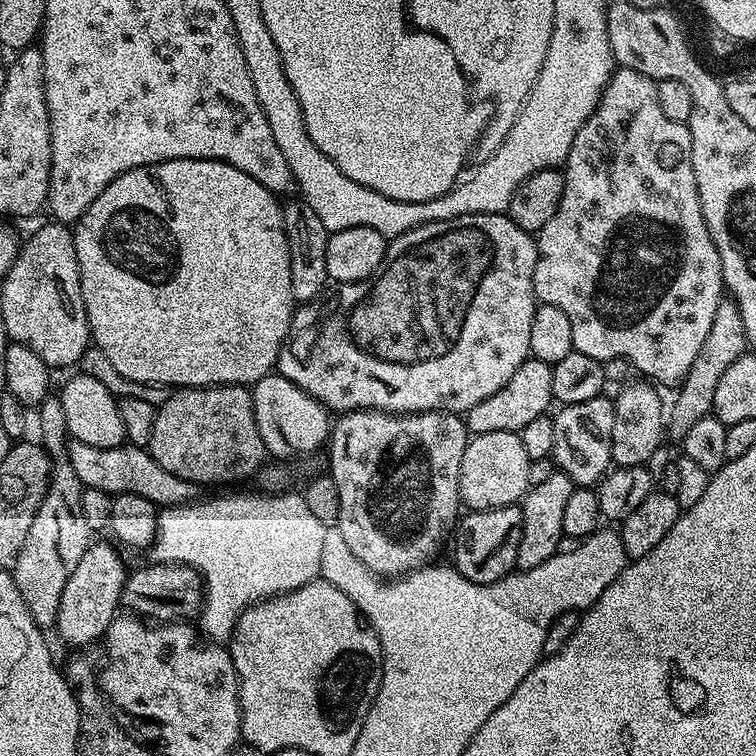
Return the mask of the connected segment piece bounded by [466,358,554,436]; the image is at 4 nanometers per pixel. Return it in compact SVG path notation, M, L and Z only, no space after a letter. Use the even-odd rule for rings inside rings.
M531 358L524 360L522 366L514 370L510 382L502 386L502 390L490 394L490 398L482 398L478 406L468 411L466 423L469 433L481 436L495 432L520 432L533 418L545 415L549 411L548 407L553 407L553 390L552 365Z

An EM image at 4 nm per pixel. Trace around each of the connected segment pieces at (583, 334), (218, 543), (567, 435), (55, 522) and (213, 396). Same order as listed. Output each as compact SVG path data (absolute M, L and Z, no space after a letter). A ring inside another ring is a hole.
M617 67L612 80L604 90L600 104L590 114L590 118L578 130L574 142L570 146L570 154L563 165L564 189L562 202L558 202L558 210L546 226L535 237L536 265L534 266L534 294L541 304L558 306L566 318L570 318L570 326L574 330L574 349L582 354L590 354L590 358L601 362L608 360L629 360L640 372L645 372L657 385L675 389L681 385L694 363L694 358L701 350L706 336L710 334L715 315L722 297L725 295L722 278L722 262L716 244L710 236L706 218L702 214L702 202L698 198L698 182L694 178L694 162L692 161L692 139L687 124L674 122L674 118L666 118L662 114L662 106L658 106L657 81L646 74L638 74L638 70Z
M285 490L275 494L255 491L180 504L177 508L163 509L158 515L156 538L150 545L151 559L162 564L184 564L200 577L202 603L198 613L198 628L212 642L231 641L238 618L251 604L298 590L320 575L322 534L326 526L314 518L314 513L306 507L303 495L296 493L295 496Z
M601 394L590 398L590 402L565 404L560 413L552 416L554 422L554 446L551 459L559 471L572 479L573 485L592 486L604 479L613 467L612 431L616 409L611 399Z
M59 395L47 396L39 406L38 415L41 428L39 439L56 463L53 463L52 476L48 480L48 493L34 514L34 522L30 522L30 534L26 534L26 542L22 542L22 554L18 554L18 562L10 571L18 586L18 594L22 594L22 602L26 602L26 610L30 610L30 618L34 618L41 630L48 630L56 623L62 590L66 590L66 582L74 566L78 566L82 554L86 554L94 529L86 522L86 514L82 514L83 482L78 474L74 474L74 466L60 462L66 456L68 427Z
M238 384L173 391L170 399L157 407L154 434L147 449L162 470L170 470L170 474L197 486L232 484L247 476L255 477L266 460L252 409L252 393Z

